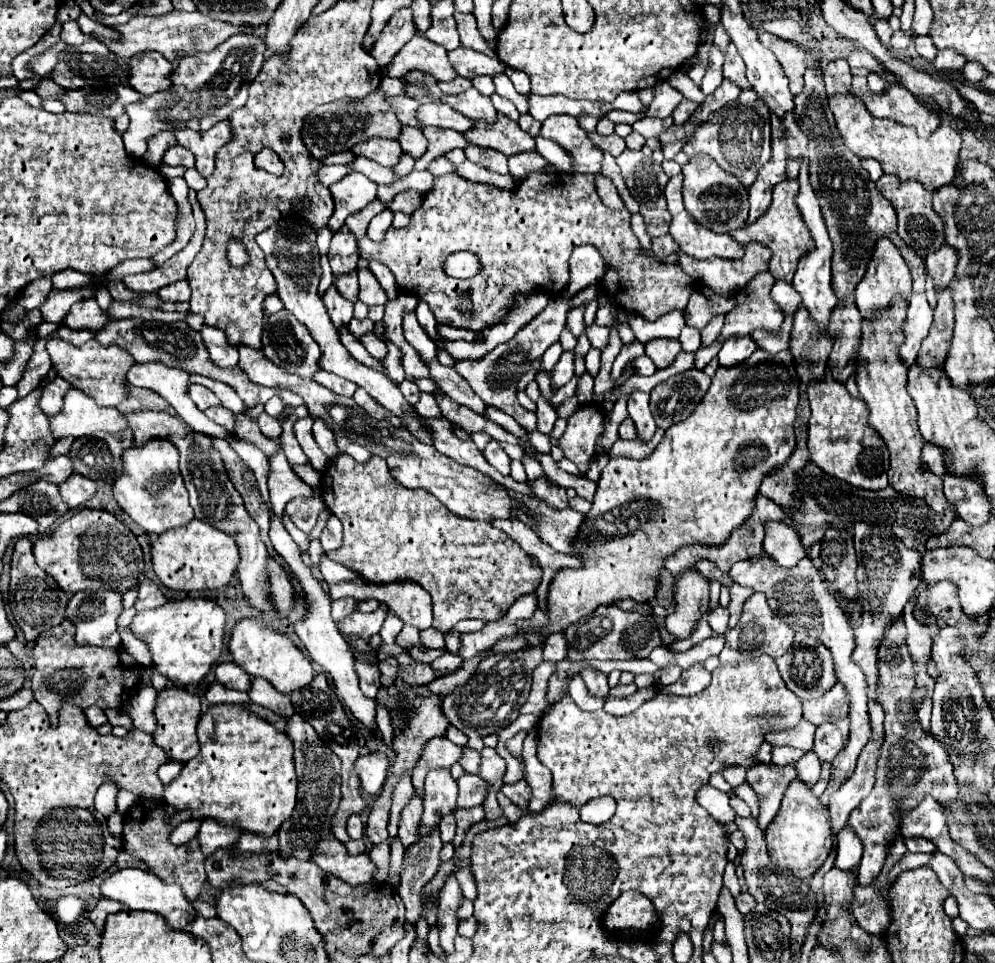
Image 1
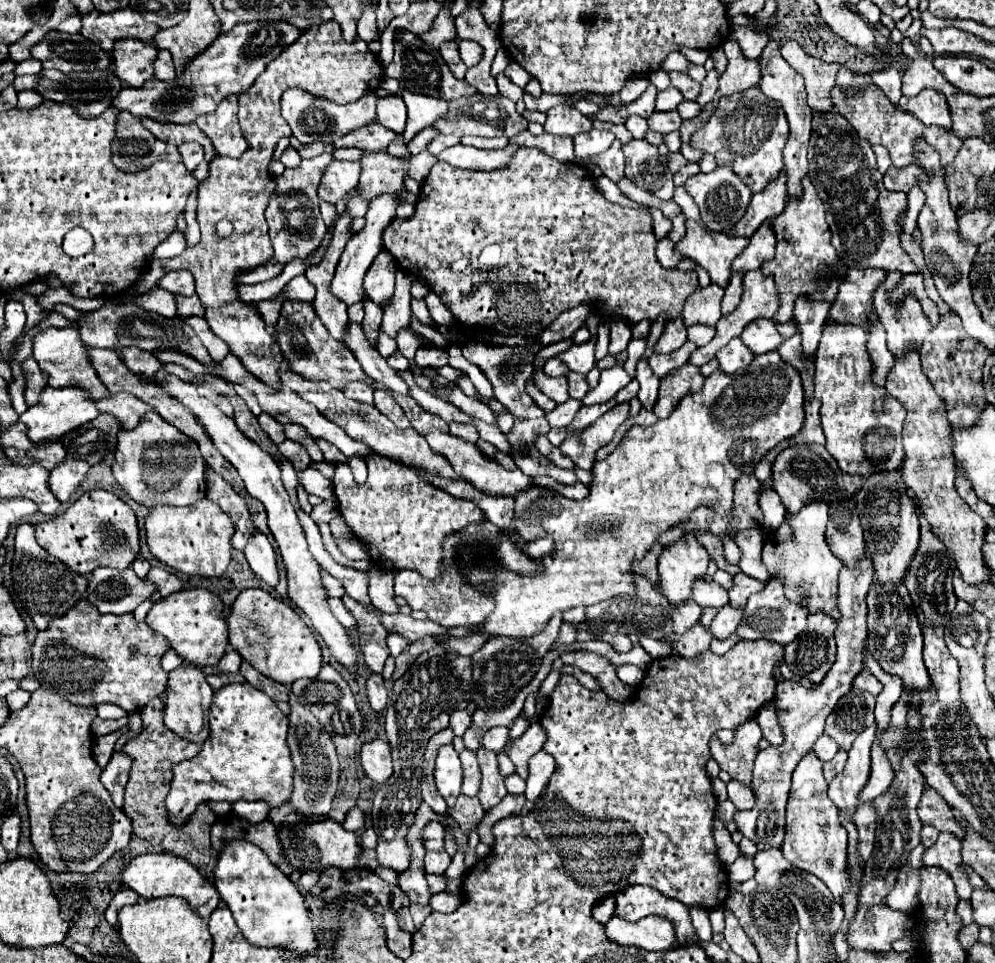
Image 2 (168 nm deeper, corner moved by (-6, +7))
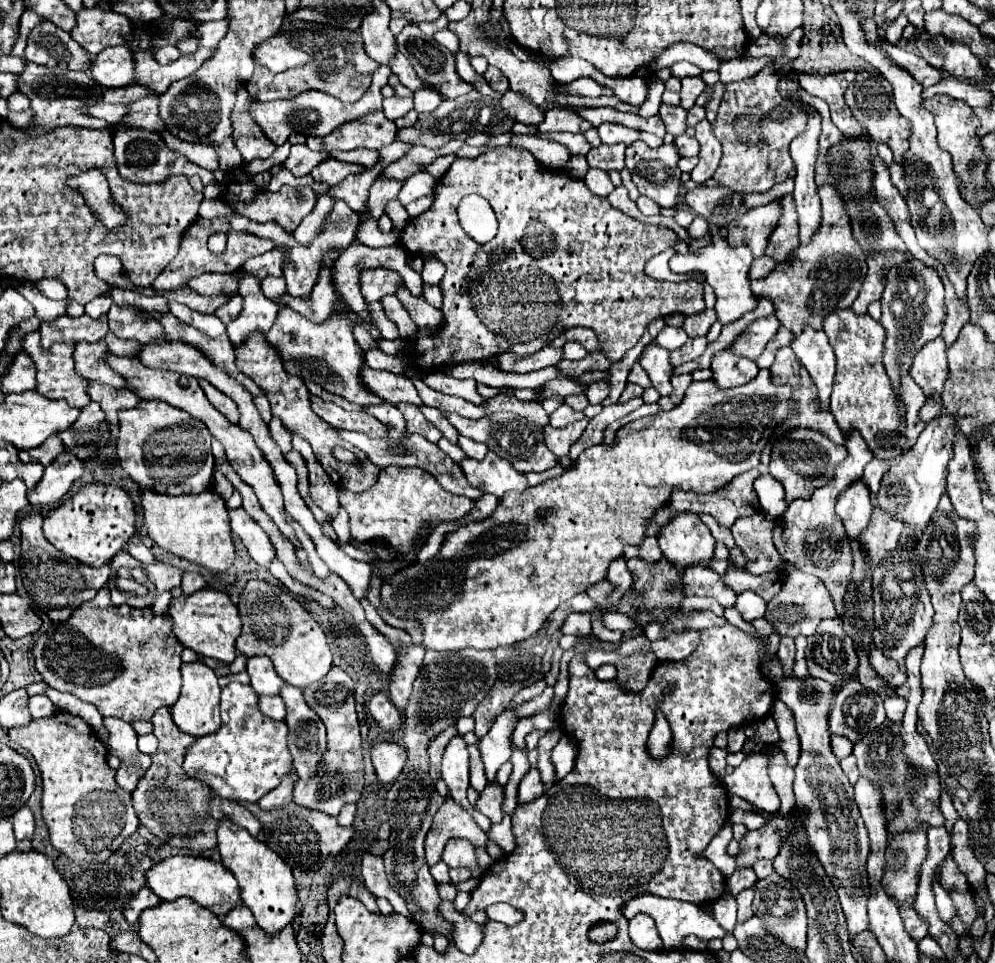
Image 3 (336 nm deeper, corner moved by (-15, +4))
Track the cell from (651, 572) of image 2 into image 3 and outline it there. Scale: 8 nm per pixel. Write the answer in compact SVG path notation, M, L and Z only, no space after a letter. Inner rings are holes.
M646 538L644 544L640 544L640 548L624 548L624 556L626 558L642 558L648 564L656 564L662 558L660 546L658 546L658 538Z

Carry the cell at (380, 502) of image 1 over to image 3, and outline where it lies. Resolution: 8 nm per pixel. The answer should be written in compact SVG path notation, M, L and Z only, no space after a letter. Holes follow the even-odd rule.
M400 466L382 468L378 482L368 492L354 494L350 490L340 490L338 498L350 516L352 538L356 538L358 542L384 542L396 554L406 554L410 550L422 548L440 522L460 520L474 508L474 502L470 498L442 490L428 472L420 468ZM424 524L428 524L428 532L420 534L420 528L424 528Z

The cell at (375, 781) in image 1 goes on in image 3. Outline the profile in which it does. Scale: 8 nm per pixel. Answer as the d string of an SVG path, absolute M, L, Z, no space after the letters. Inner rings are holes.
M378 742L372 746L372 764L380 782L394 782L406 762L406 748L396 742Z

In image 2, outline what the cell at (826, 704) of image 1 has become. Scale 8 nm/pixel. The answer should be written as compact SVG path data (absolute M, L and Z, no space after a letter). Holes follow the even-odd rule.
M861 671L861 673L855 677L853 687L863 689L863 691L869 691L871 695L877 695L877 693L881 691L881 683L879 683L871 673L865 673L865 671Z

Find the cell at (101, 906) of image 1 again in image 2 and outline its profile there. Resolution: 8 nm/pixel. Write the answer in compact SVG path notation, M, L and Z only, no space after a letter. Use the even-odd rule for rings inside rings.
M121 887L121 889L115 893L113 901L109 903L109 907L107 907L107 911L105 911L107 921L109 921L113 927L117 927L117 913L119 913L119 909L125 907L125 905L133 905L133 903L137 903L137 901L139 901L139 895L137 895L135 891L131 891L131 889L127 889L127 887Z

